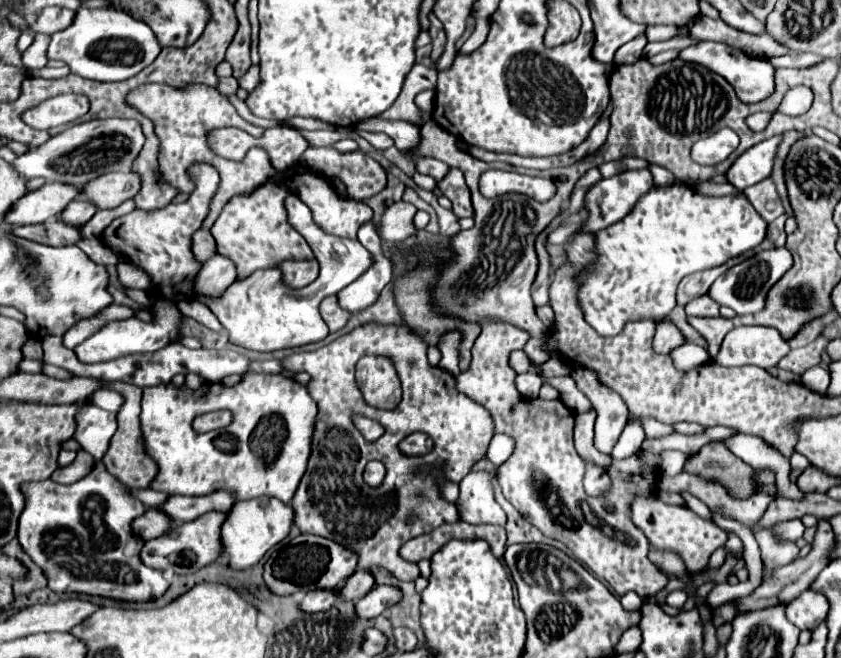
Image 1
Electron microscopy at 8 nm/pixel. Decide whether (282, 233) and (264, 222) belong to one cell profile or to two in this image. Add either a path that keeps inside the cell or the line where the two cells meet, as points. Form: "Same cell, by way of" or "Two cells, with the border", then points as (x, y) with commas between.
Same cell, by way of (280, 235)

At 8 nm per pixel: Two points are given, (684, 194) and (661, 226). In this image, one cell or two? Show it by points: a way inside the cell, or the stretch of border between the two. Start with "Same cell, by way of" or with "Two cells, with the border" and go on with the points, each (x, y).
Same cell, by way of (682, 207)

